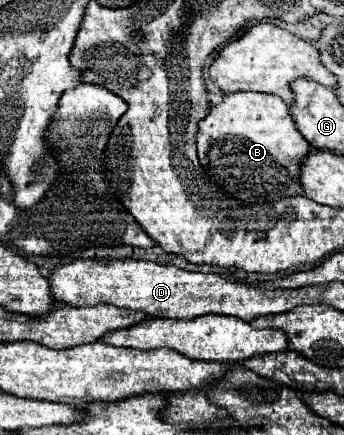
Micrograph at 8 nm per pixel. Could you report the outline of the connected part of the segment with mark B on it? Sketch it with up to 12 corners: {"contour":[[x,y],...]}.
{"contour":[[224,93],[198,159],[230,195],[302,195],[310,143],[274,95]]}

